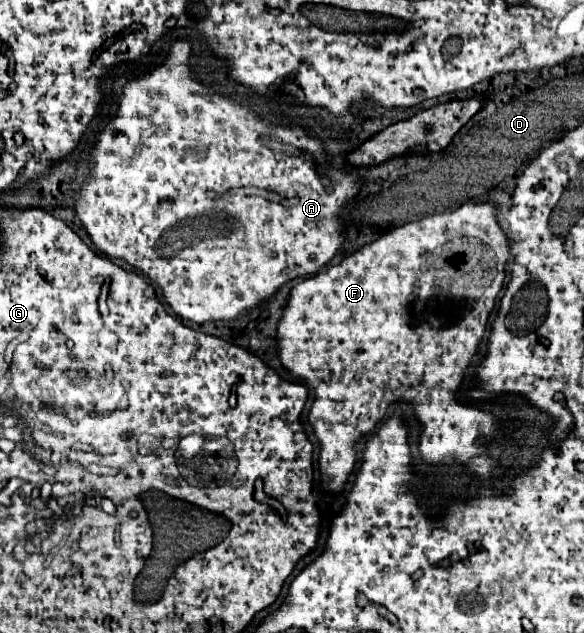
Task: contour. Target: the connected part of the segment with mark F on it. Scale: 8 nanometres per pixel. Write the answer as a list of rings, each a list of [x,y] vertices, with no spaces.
[[[464,204],[454,212],[442,212],[442,214],[432,214],[426,216],[422,220],[416,222],[408,222],[404,226],[398,226],[394,230],[390,230],[388,234],[380,236],[376,242],[366,244],[362,250],[354,252],[352,256],[348,256],[342,264],[326,268],[322,272],[318,272],[316,276],[300,282],[298,286],[294,286],[294,290],[290,292],[288,304],[284,308],[284,316],[280,318],[278,324],[278,352],[280,352],[280,360],[284,364],[284,368],[288,368],[294,376],[306,380],[306,384],[310,384],[310,388],[314,388],[316,392],[316,400],[312,404],[312,412],[308,416],[316,438],[320,440],[320,472],[322,472],[322,480],[324,480],[324,488],[338,492],[342,490],[348,474],[354,468],[356,462],[356,454],[354,454],[354,440],[358,440],[362,434],[370,432],[376,422],[380,422],[386,414],[386,410],[396,402],[396,400],[408,400],[412,402],[416,416],[424,428],[422,436],[420,436],[420,452],[426,460],[430,462],[438,462],[444,458],[452,458],[452,460],[462,460],[464,464],[468,462],[468,466],[482,466],[482,472],[496,472],[496,470],[504,470],[502,466],[498,466],[490,456],[478,456],[476,462],[472,462],[472,436],[482,436],[482,434],[492,434],[494,432],[494,416],[490,416],[490,412],[480,410],[472,404],[464,404],[464,402],[456,402],[458,398],[458,388],[460,382],[464,378],[464,372],[472,360],[472,356],[478,350],[478,344],[484,336],[486,330],[486,322],[488,316],[494,308],[496,296],[502,290],[502,278],[504,278],[504,266],[510,254],[510,244],[508,238],[504,236],[504,232],[500,230],[498,222],[496,222],[496,208],[492,204]]]

